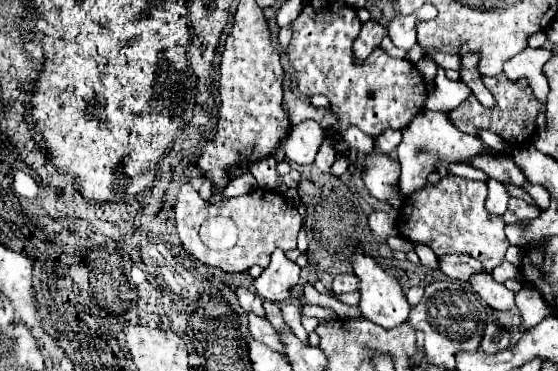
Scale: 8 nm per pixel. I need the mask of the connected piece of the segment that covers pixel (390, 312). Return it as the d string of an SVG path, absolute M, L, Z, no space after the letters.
M358 249L356 257L354 257L354 273L360 279L360 293L362 293L362 299L360 299L358 307L362 309L362 315L368 321L372 321L376 325L382 325L384 329L392 329L392 327L402 325L408 319L410 305L408 305L408 301L404 297L404 291L402 291L398 279L388 275L374 259L366 257L362 253L362 249Z

